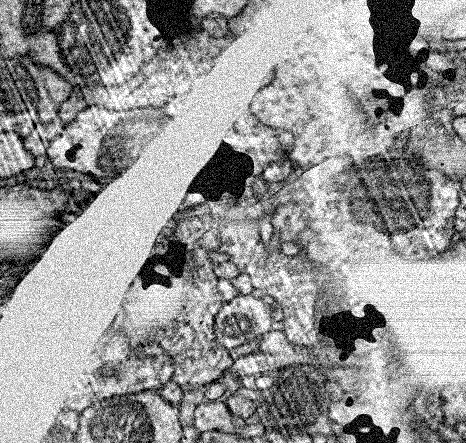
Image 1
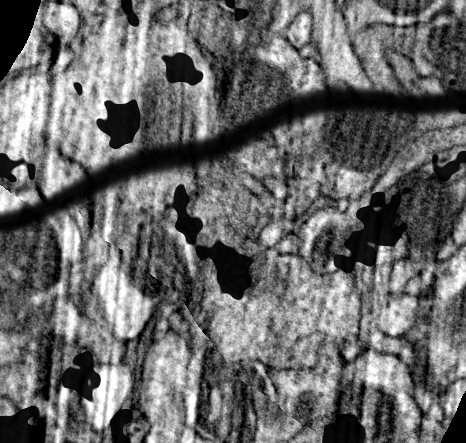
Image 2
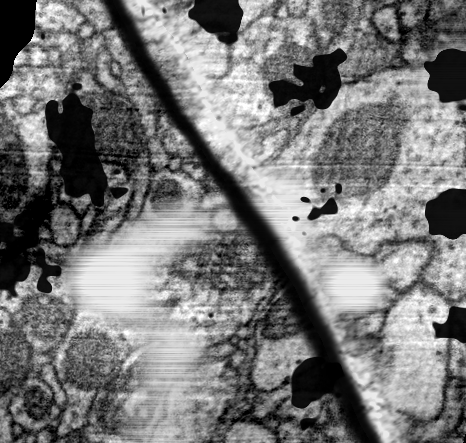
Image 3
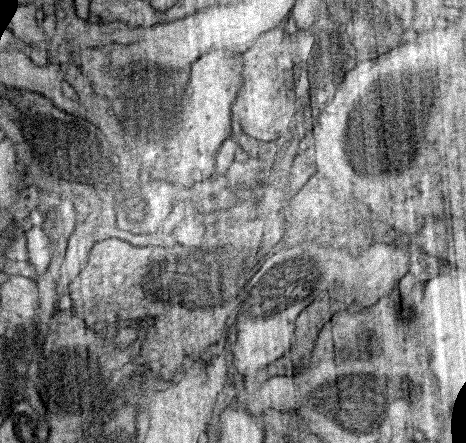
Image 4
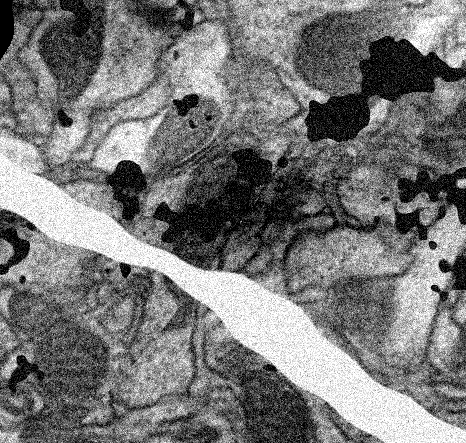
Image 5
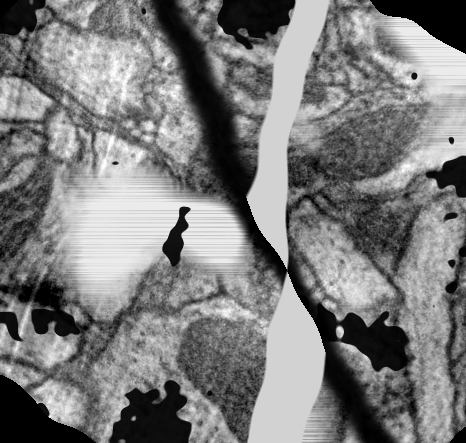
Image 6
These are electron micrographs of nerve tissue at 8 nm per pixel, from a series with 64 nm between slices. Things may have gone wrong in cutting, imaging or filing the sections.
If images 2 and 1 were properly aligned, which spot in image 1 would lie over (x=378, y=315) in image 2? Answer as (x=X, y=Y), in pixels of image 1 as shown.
(x=205, y=404)

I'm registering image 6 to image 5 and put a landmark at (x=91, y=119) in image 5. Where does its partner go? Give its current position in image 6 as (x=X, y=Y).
(x=74, y=170)

